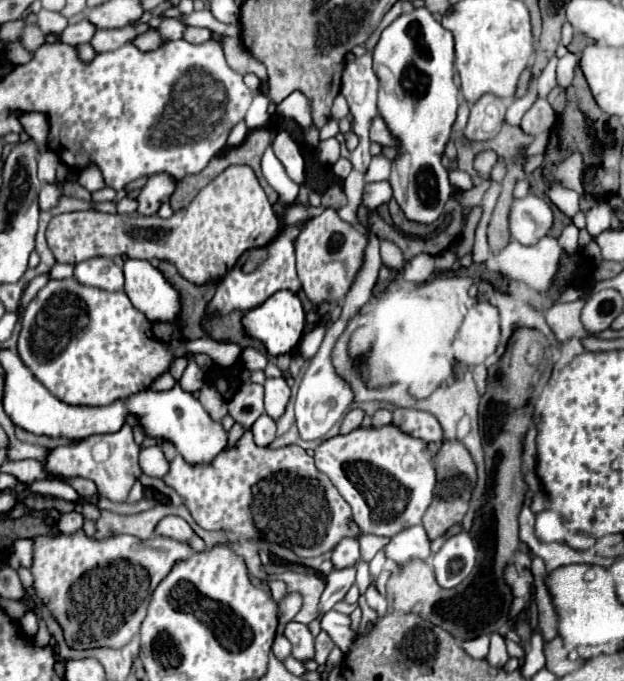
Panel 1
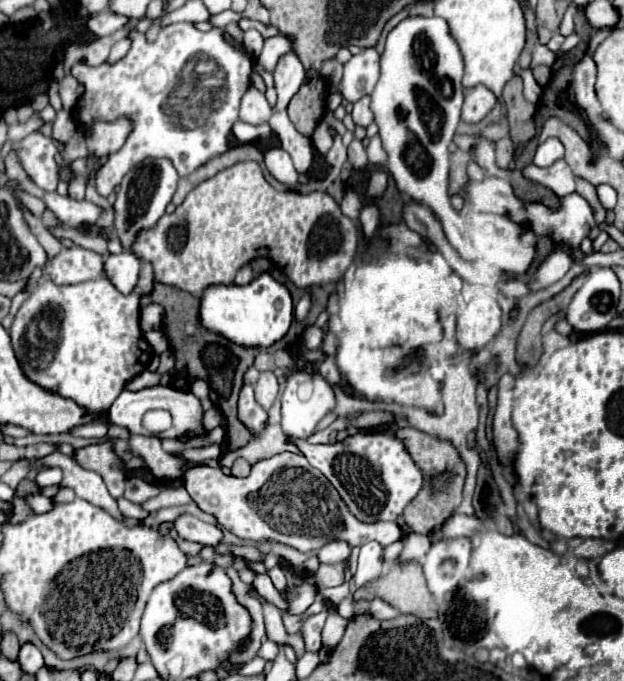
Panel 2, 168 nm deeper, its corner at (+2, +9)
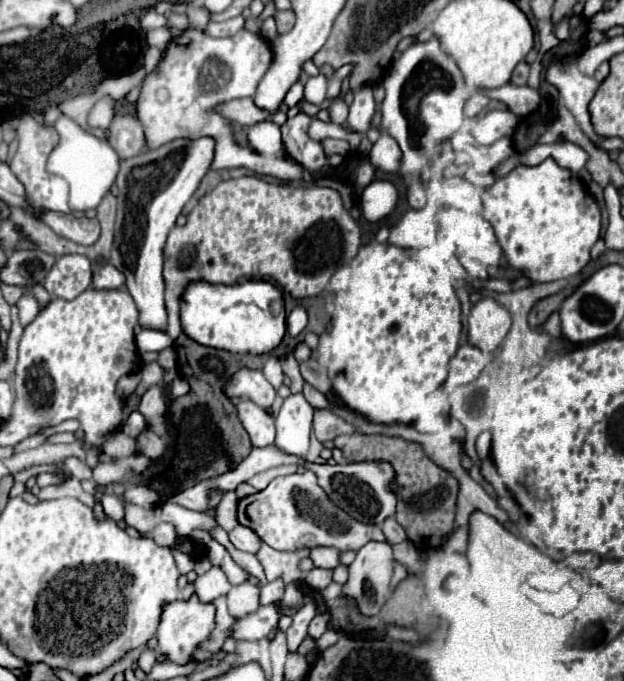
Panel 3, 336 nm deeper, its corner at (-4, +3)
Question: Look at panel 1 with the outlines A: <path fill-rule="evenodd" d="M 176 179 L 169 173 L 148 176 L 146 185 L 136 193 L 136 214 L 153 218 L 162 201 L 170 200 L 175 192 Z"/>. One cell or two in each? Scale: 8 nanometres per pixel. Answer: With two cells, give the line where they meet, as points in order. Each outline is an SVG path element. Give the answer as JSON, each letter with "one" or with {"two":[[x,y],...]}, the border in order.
{"A":"one"}

